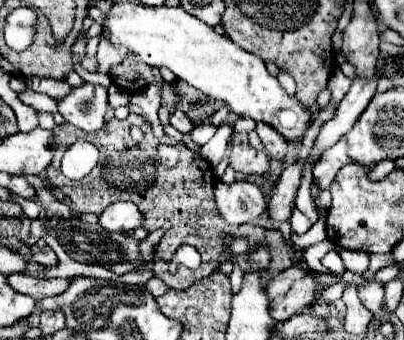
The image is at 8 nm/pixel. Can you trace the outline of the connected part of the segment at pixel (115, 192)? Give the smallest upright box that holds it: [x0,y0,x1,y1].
[46,113,292,289]

